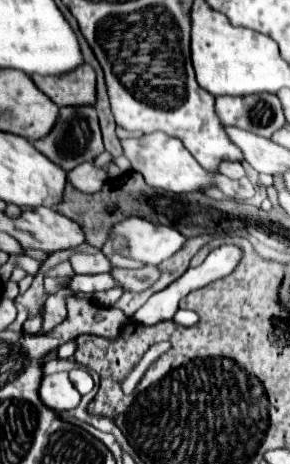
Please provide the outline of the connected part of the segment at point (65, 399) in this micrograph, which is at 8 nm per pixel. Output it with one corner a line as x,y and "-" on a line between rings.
53,373
43,377
39,387
39,397
55,411
75,409
81,401
79,391
71,385
67,373

